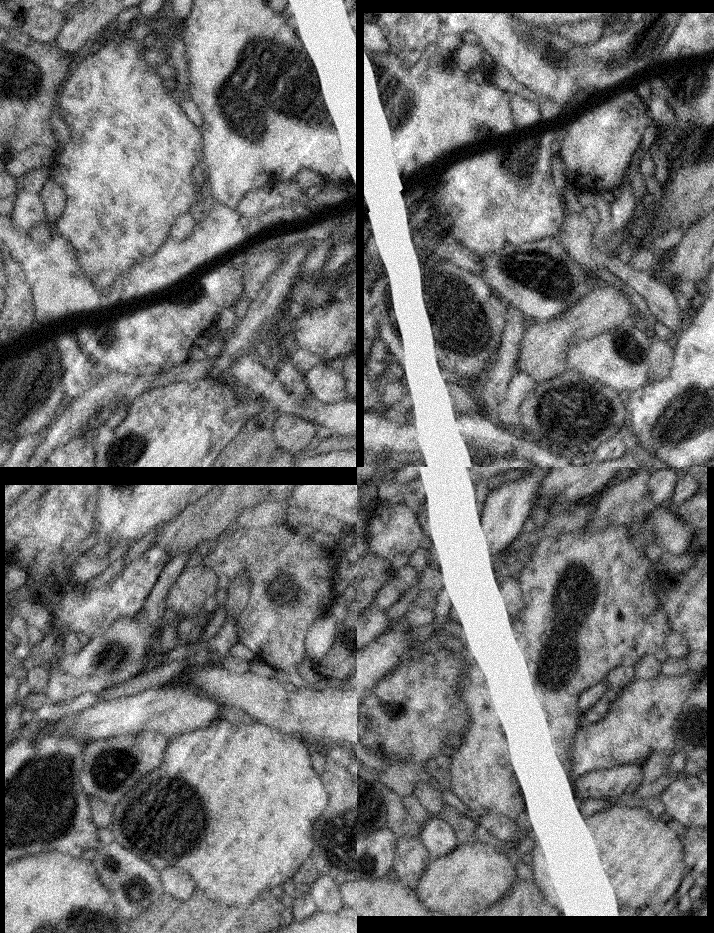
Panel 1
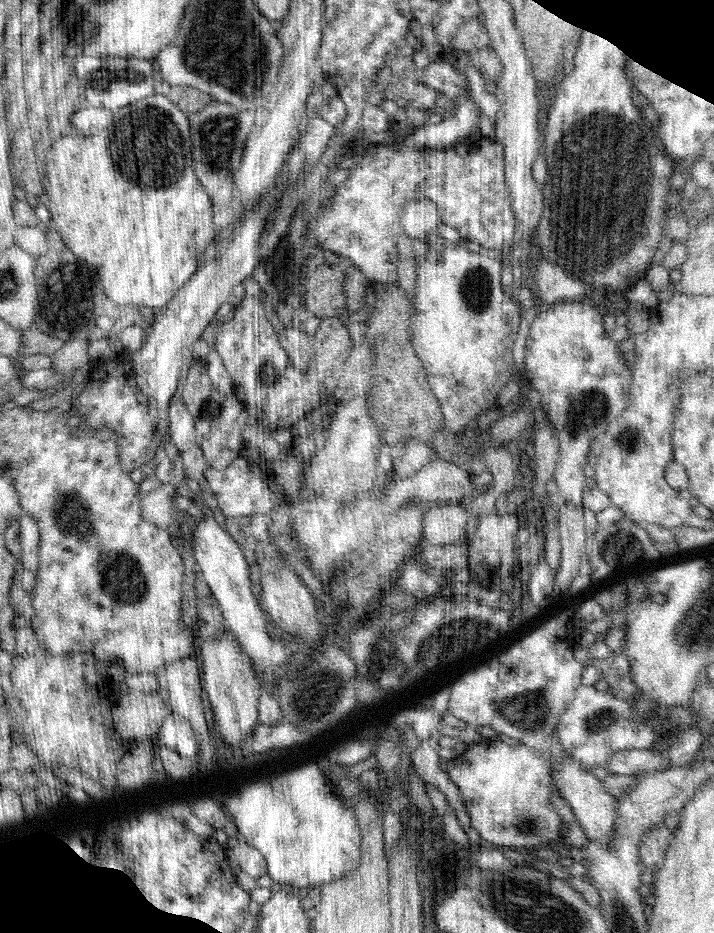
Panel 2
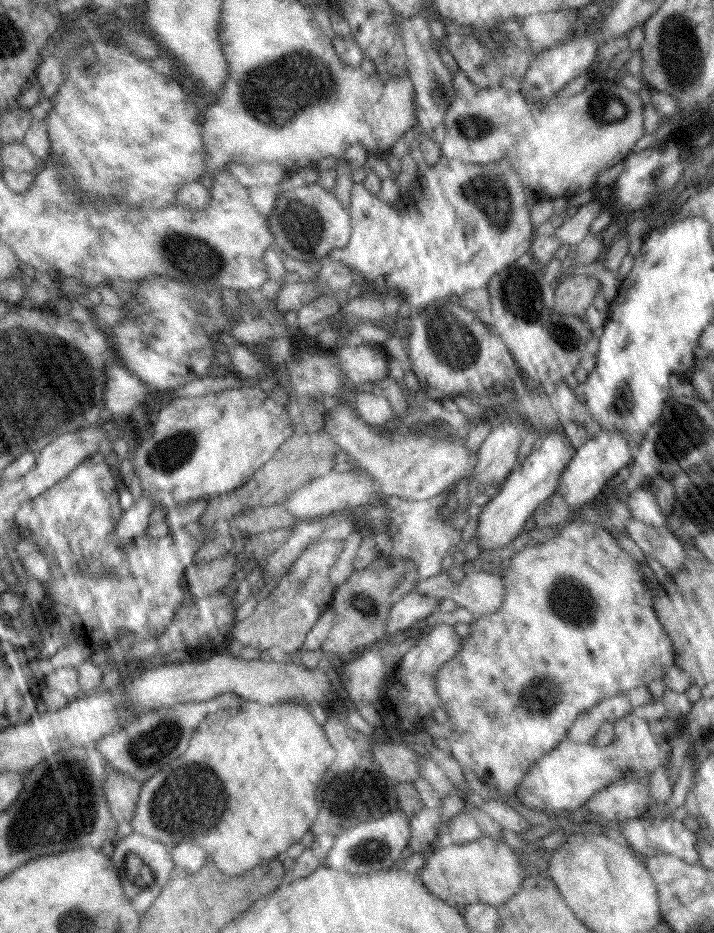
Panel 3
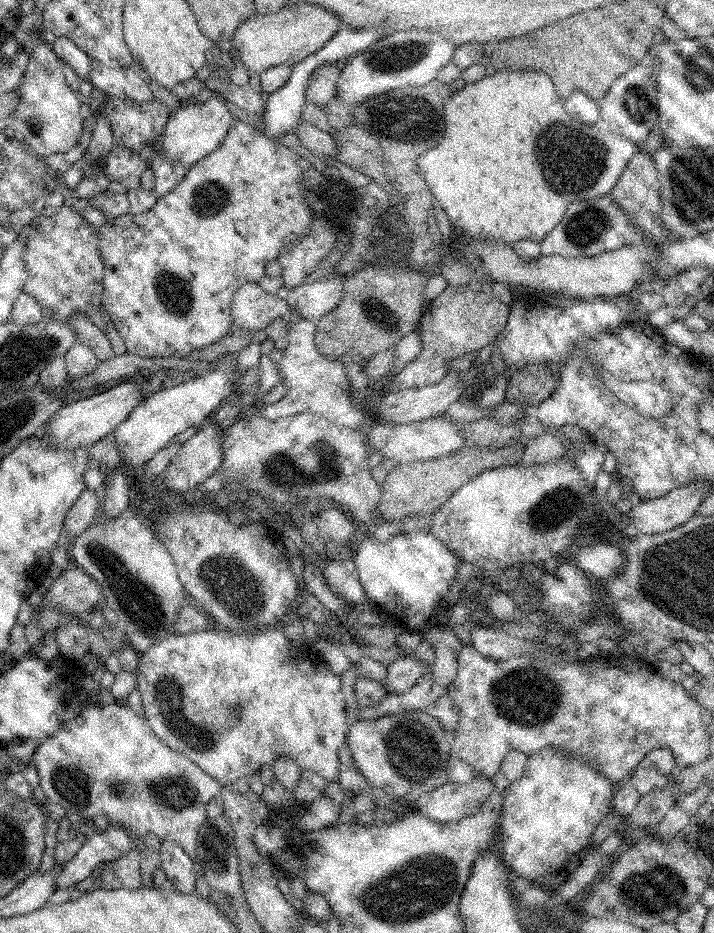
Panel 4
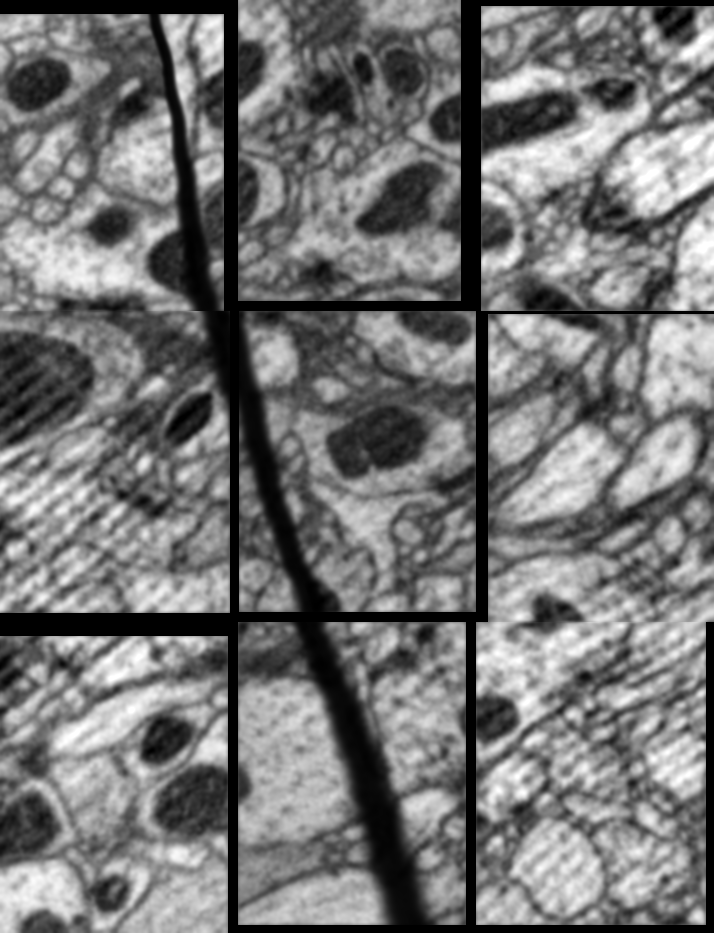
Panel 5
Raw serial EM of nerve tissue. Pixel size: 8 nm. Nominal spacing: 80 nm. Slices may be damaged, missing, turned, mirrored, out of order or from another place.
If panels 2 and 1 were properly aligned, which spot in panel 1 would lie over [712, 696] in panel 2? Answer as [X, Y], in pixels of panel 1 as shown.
[425, 59]

